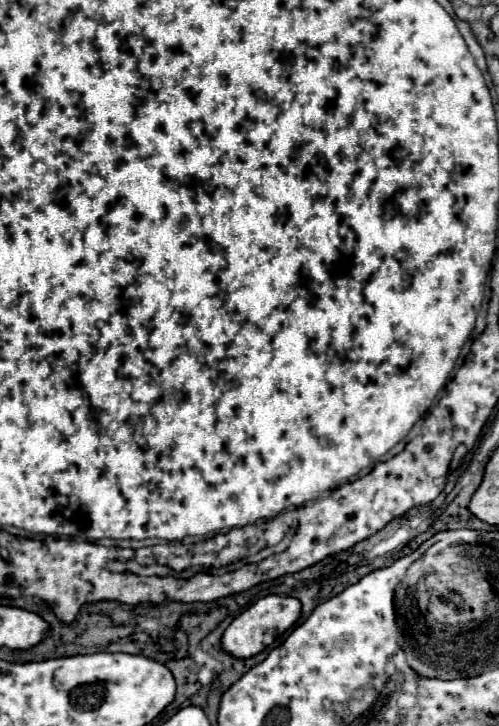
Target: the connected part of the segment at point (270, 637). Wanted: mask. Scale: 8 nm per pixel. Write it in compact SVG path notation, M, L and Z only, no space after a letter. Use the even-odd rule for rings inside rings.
M269 594L259 598L247 610L243 610L223 632L223 650L233 654L235 658L251 658L271 646L285 630L289 630L301 616L301 602L293 596L277 596Z

